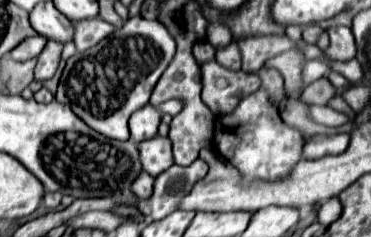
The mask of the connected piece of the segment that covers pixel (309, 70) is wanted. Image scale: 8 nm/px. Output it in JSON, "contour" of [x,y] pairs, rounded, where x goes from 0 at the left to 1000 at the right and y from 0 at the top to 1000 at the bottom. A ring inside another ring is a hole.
{"contour":[[[863,245],[857,253],[830,253],[819,270],[819,295],[814,295],[814,346],[819,346],[819,363],[830,363],[836,346],[846,346],[857,329],[884,321],[884,304],[889,304],[889,278],[873,270],[873,253],[863,253]]]}

